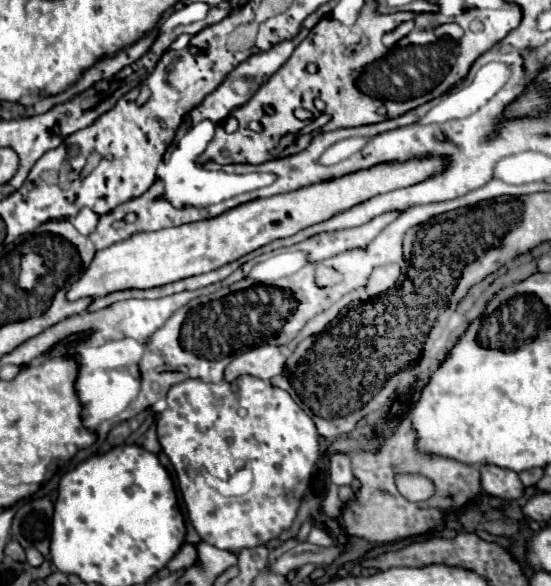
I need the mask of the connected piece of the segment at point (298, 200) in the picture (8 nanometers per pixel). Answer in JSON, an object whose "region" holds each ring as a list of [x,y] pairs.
{"region":[[[428,156],[424,160],[410,162],[392,162],[378,164],[376,168],[360,170],[336,180],[312,184],[294,192],[278,194],[272,198],[252,200],[240,204],[216,218],[208,218],[202,222],[182,224],[176,228],[156,230],[156,232],[140,232],[130,236],[128,240],[116,242],[100,252],[96,252],[90,266],[82,272],[82,276],[70,284],[66,290],[66,300],[78,298],[100,298],[116,290],[128,288],[156,288],[182,278],[190,278],[196,274],[204,274],[216,270],[228,262],[238,260],[240,256],[250,254],[252,250],[276,240],[296,234],[298,230],[324,222],[332,218],[336,212],[344,212],[354,204],[370,200],[372,196],[406,188],[430,178],[436,172],[442,172],[448,166],[448,160],[440,160],[440,156]]]}

